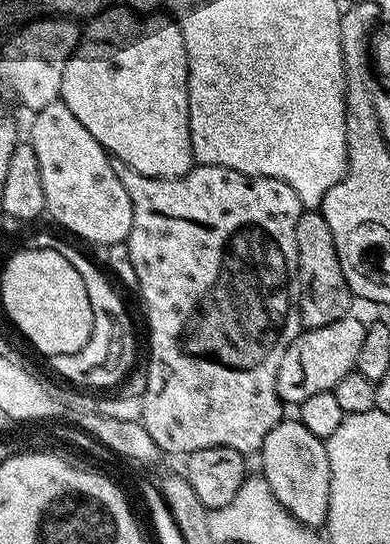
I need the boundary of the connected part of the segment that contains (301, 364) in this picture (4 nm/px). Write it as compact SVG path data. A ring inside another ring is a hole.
M349 315L326 327L301 331L294 343L286 347L286 355L282 355L276 380L280 400L292 407L299 406L301 401L310 399L310 395L318 395L318 391L331 390L338 383L338 379L342 379L342 375L353 372L362 348L364 327L363 320L359 321L356 315Z

